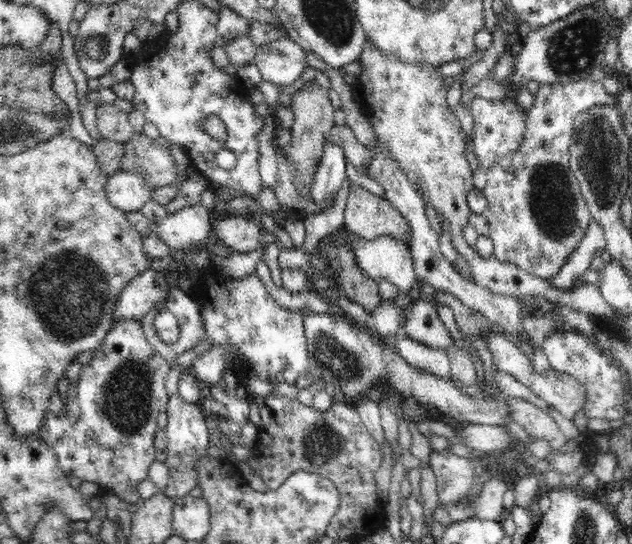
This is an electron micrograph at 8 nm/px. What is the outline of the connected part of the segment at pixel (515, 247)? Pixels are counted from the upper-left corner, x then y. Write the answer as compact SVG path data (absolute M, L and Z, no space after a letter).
M599 66L587 78L578 81L540 85L535 102L526 112L527 131L520 148L507 154L487 172L487 183L482 192L487 197L489 207L480 215L473 212L469 214L468 224L474 226L479 235L491 238L494 248L492 256L496 260L504 264L515 264L532 276L551 279L567 263L585 236L592 216L581 195L579 182L570 168L572 120L579 112L585 112L595 105L615 106L615 96L607 93L603 85L607 71L604 66Z

